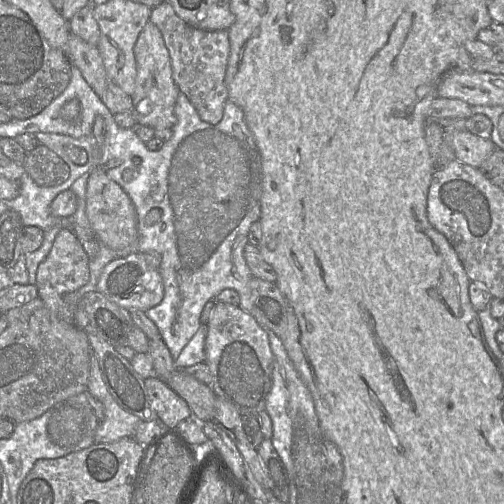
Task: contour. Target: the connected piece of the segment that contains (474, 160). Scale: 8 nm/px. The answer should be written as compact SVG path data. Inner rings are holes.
M468 130L453 132L452 146L456 160L475 168L479 168L496 147L490 139L476 136Z

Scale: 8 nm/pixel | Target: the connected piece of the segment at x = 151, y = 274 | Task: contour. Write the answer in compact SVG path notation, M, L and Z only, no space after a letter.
M137 251L126 257L112 260L101 273L97 292L128 311L141 310L146 312L158 305L164 296L162 276L159 270L152 269L147 265L144 254Z

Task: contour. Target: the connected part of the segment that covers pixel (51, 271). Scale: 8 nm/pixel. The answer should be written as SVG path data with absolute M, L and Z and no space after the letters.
M63 227L52 246L52 249L37 270L36 286L39 298L59 319L73 325L74 316L64 301L64 296L75 292L89 282L89 257L71 227Z

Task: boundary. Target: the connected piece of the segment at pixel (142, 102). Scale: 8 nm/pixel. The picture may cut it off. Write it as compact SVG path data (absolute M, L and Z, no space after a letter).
M149 21L141 32L135 47L137 64L132 113L138 124L153 128L172 128L177 118L175 105L180 90L173 77L172 62L160 29Z

